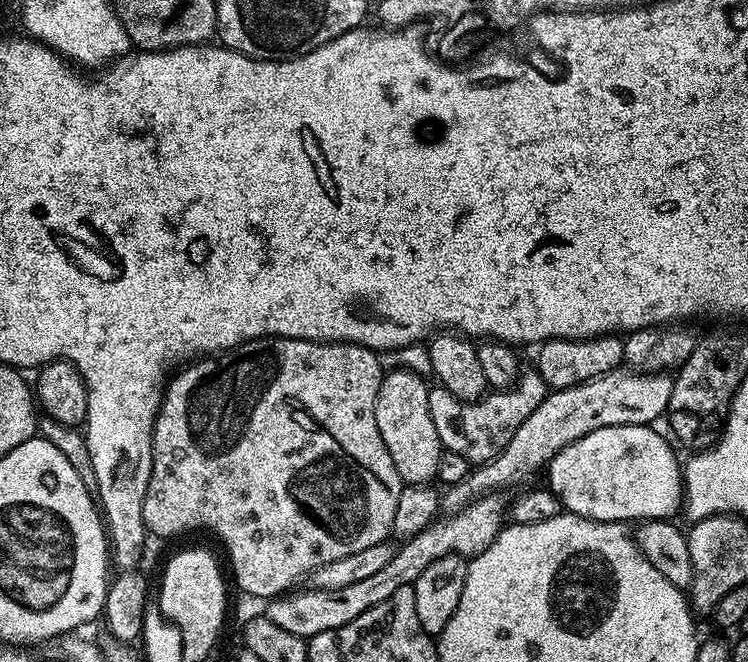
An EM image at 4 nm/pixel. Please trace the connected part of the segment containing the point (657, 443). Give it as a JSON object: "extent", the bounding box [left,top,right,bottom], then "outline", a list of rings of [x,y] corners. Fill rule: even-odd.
{"extent":[546,424,684,522],"outline":[[[627,424],[594,430],[558,450],[546,465],[548,481],[546,487],[557,500],[561,509],[573,516],[584,516],[588,520],[615,520],[617,522],[643,522],[673,517],[684,494],[682,470],[669,444],[655,432],[655,427],[646,424]]]}

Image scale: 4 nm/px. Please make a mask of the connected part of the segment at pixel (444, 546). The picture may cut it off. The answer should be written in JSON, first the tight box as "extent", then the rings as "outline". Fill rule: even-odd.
{"extent":[266,494,506,638],"outline":[[[496,494],[481,497],[463,512],[448,518],[448,521],[428,526],[409,539],[403,545],[405,548],[399,547],[394,558],[390,558],[390,563],[383,570],[378,570],[378,574],[372,575],[371,578],[362,578],[362,582],[342,586],[340,590],[313,587],[312,592],[297,591],[295,594],[281,595],[269,603],[272,605],[266,610],[266,616],[282,630],[303,638],[322,634],[326,630],[334,630],[338,626],[346,626],[346,622],[354,622],[354,618],[358,618],[358,614],[366,614],[370,606],[378,606],[378,602],[386,602],[386,598],[390,598],[390,594],[394,594],[398,586],[415,585],[422,570],[426,570],[426,566],[430,566],[430,562],[437,560],[439,556],[455,552],[457,555],[471,558],[486,550],[486,546],[490,546],[490,542],[500,533],[502,527],[500,518],[503,519],[506,504],[498,497],[499,495]]]}

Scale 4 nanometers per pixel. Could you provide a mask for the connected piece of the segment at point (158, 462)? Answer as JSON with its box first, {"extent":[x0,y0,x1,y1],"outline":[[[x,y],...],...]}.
{"extent":[142,336,402,598],"outline":[[[264,336],[261,340],[248,340],[237,348],[229,348],[227,352],[212,354],[192,363],[196,362],[182,369],[169,384],[167,381],[152,425],[152,473],[142,506],[144,527],[151,535],[153,532],[156,536],[176,536],[191,528],[209,528],[216,532],[232,559],[237,586],[248,596],[267,598],[279,597],[295,589],[295,584],[303,576],[311,577],[327,564],[358,554],[358,550],[366,550],[366,546],[374,546],[393,535],[402,481],[394,466],[394,458],[390,458],[390,450],[386,450],[386,442],[382,442],[382,434],[378,434],[376,399],[382,367],[381,357],[373,349],[363,348],[360,344]]]}

